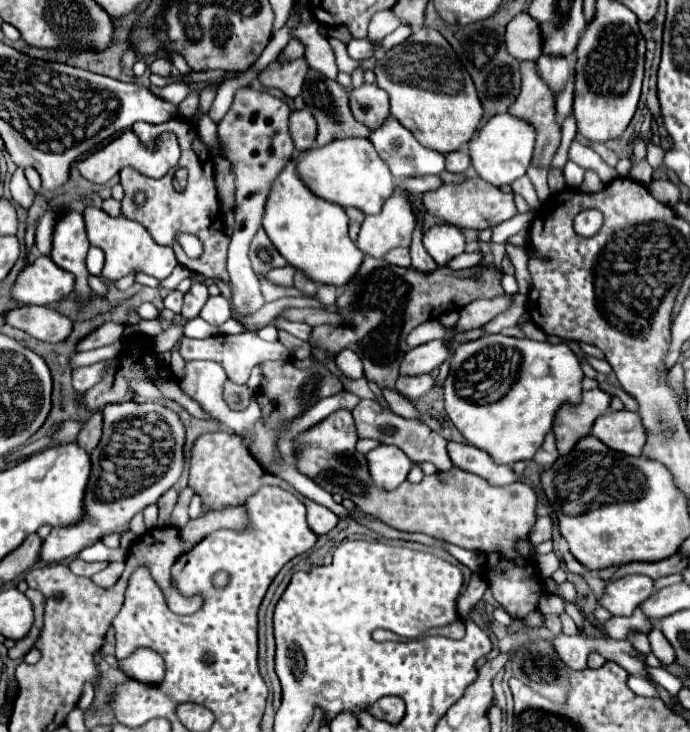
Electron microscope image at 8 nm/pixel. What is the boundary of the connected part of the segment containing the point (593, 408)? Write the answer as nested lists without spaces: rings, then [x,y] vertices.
[[[599,388],[581,394],[579,404],[563,404],[553,420],[553,434],[557,438],[559,454],[569,454],[577,438],[589,434],[593,422],[609,410],[611,396]]]

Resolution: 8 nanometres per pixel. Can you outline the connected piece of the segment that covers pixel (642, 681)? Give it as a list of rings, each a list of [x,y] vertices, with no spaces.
[[[633,674],[633,676],[629,676],[627,682],[629,682],[629,688],[633,688],[635,694],[641,694],[641,696],[647,696],[647,698],[655,698],[655,696],[659,696],[655,682],[651,682],[651,680],[643,678],[643,676]]]

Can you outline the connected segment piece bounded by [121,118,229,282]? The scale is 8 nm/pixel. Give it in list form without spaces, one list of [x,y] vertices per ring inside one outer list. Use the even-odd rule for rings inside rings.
[[[173,118],[165,124],[149,124],[149,122],[135,122],[131,128],[143,142],[151,142],[157,134],[161,132],[173,132],[179,140],[179,148],[181,148],[181,158],[179,164],[175,168],[171,168],[163,178],[153,180],[153,178],[145,178],[135,170],[121,170],[121,186],[125,188],[127,184],[127,192],[123,198],[123,216],[135,222],[141,222],[149,234],[153,236],[153,240],[161,246],[171,246],[175,250],[175,256],[179,260],[179,264],[183,264],[185,268],[189,268],[191,272],[199,272],[203,276],[209,278],[221,278],[223,282],[229,282],[227,278],[227,270],[225,270],[225,262],[227,262],[227,246],[229,246],[229,236],[223,234],[223,224],[219,218],[219,208],[217,208],[217,192],[215,192],[215,182],[213,182],[213,162],[211,162],[211,154],[207,152],[207,148],[203,146],[203,142],[199,140],[197,130],[181,118]],[[177,168],[187,168],[189,170],[189,186],[185,188],[185,192],[177,192],[173,190],[173,174]],[[143,192],[145,194],[145,202],[141,206],[135,204],[135,194]],[[179,234],[193,234],[201,240],[203,244],[203,254],[199,258],[189,258],[185,254],[185,250],[181,248],[181,244],[177,242]]]

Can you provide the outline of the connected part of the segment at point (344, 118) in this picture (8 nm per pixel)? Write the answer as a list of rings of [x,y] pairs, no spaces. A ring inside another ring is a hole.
[[[309,70],[307,76],[305,76],[305,84],[303,84],[303,100],[305,100],[305,108],[309,108],[309,112],[315,116],[317,120],[317,146],[325,146],[333,140],[339,140],[339,138],[351,138],[351,136],[361,136],[361,138],[367,138],[369,136],[369,128],[359,124],[351,110],[349,110],[349,104],[347,104],[347,88],[341,86],[337,80],[329,80],[325,78],[321,72],[317,70]]]

